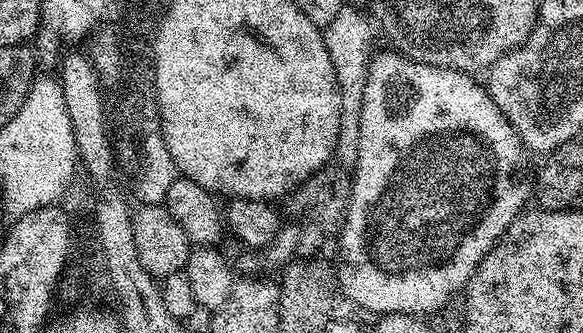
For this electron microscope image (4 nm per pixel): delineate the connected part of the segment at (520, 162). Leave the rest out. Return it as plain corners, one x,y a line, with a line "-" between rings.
394,51
376,52
371,58
371,66
367,72
365,79
365,95
361,103
361,151
357,151
357,163
353,170
351,179
351,206
347,212
347,218
343,224
342,233
338,234
337,241
339,241
339,261
337,260
337,285
343,293
355,305
360,305
363,309
368,309
374,315
382,315
385,313
409,313
412,315
430,315
436,313
441,307
445,307
445,303
449,303
449,299
453,296
462,294
466,290
468,281
471,280
472,275
477,271
477,267
485,259
485,255
489,255
491,248
496,245
501,239
501,235
505,235
505,231
511,224
514,223
516,217
524,212
525,206
528,204
529,198
532,196
533,189
529,184
529,173
527,177
527,157
529,158
528,150
524,149
521,139
517,135
517,131
509,123
506,115
499,110
497,103
493,103
491,94
487,92
482,84
479,85
474,76
469,73
462,73
456,69
442,69
441,67
433,67
429,63
417,63
413,59
404,57
401,53

